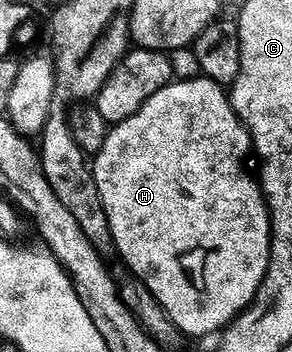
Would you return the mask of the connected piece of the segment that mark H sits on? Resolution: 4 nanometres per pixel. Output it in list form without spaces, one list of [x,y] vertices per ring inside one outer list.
[[[181,78],[168,82],[134,116],[115,123],[109,129],[102,148],[91,159],[90,171],[94,184],[101,197],[102,208],[109,221],[110,236],[113,237],[115,253],[120,254],[119,260],[128,268],[133,278],[141,281],[153,294],[166,316],[174,323],[181,335],[212,334],[223,331],[224,327],[252,302],[256,291],[260,289],[264,273],[268,267],[270,244],[272,243],[272,225],[268,219],[268,206],[264,203],[264,194],[260,183],[255,177],[248,175],[244,167],[244,157],[252,150],[252,135],[232,107],[229,91],[212,78]]]

